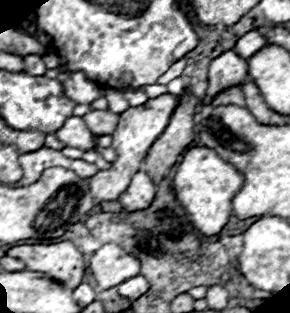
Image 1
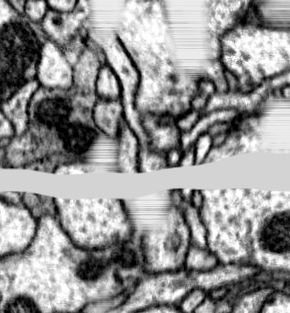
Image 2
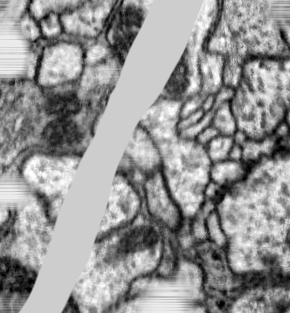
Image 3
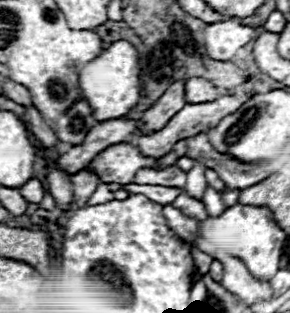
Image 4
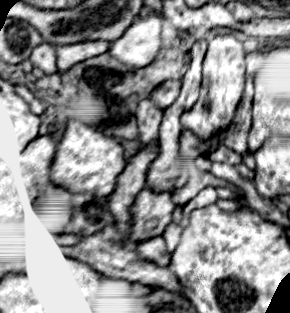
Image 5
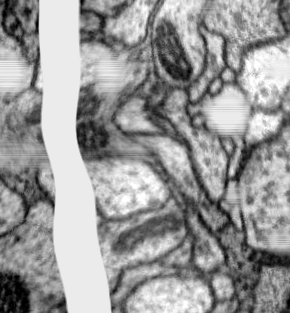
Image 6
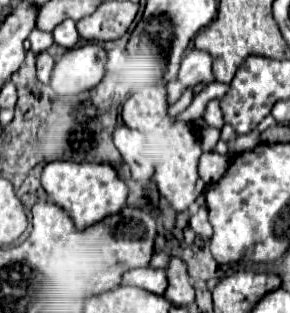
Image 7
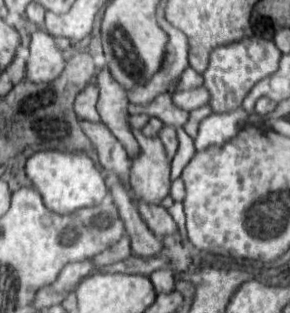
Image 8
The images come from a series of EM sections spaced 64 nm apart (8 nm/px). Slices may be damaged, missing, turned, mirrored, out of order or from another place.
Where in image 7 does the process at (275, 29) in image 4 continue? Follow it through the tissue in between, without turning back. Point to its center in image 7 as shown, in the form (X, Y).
(66, 35)

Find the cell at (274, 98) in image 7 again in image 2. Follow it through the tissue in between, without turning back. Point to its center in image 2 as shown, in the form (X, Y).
(255, 54)

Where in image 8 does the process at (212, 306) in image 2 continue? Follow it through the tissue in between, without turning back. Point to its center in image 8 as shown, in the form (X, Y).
(167, 303)

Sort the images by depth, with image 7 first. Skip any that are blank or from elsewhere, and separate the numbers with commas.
7, 3, 1, 6, 8, 4, 5, 2

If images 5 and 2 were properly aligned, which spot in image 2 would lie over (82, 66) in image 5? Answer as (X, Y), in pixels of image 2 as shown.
(30, 108)

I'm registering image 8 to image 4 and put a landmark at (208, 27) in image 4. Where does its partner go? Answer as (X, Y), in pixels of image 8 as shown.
(25, 79)

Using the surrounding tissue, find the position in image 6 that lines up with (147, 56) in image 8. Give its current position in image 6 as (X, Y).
(190, 58)

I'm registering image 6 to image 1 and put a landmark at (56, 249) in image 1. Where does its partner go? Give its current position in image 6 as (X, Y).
(145, 23)

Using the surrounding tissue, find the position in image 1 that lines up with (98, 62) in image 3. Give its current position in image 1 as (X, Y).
(88, 229)

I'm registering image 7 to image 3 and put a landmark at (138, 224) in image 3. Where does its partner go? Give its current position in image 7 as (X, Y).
(125, 218)

